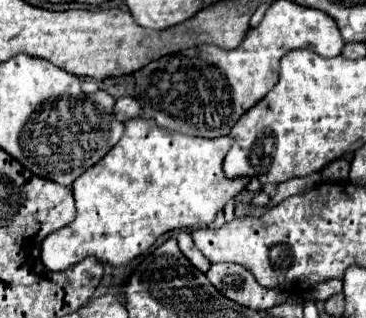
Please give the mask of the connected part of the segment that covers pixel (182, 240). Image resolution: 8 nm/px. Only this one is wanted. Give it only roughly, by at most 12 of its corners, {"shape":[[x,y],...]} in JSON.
{"shape":[[189,231],[177,235],[181,253],[199,269],[207,271],[209,261],[195,249]]}

